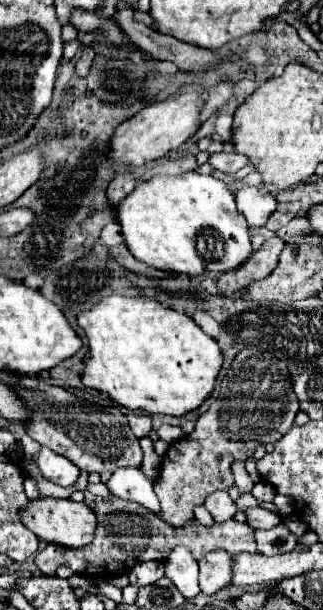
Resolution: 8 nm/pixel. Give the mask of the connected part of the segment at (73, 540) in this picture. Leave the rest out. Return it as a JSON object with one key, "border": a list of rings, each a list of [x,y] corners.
{"border":[[[39,497],[35,501],[27,501],[27,505],[19,511],[19,517],[25,527],[29,527],[39,539],[45,539],[49,543],[59,543],[65,547],[83,547],[91,543],[93,531],[97,525],[95,513],[85,503],[77,503],[73,499],[67,501],[55,501],[55,497]]]}

